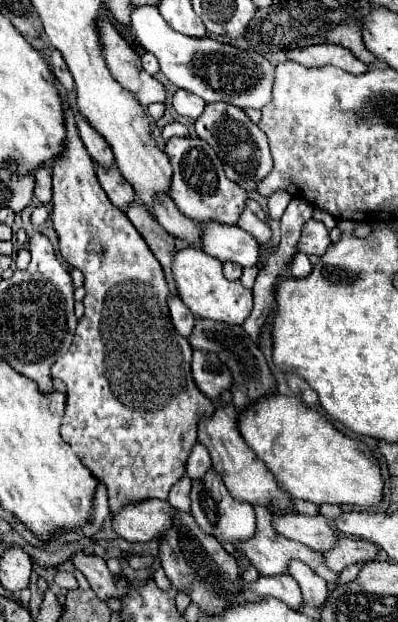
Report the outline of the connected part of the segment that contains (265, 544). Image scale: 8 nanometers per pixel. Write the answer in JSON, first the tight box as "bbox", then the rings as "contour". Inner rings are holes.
{"bbox":[239,507,337,587],"contour":[[[255,507],[255,515],[257,515],[257,535],[255,535],[255,539],[247,539],[245,543],[241,543],[241,545],[239,545],[239,551],[253,563],[253,567],[259,571],[259,575],[283,575],[283,573],[289,571],[289,561],[299,559],[299,561],[303,561],[305,565],[309,565],[317,575],[321,575],[321,577],[329,583],[329,587],[333,587],[333,583],[337,581],[337,573],[331,571],[331,569],[325,565],[323,555],[321,555],[319,551],[313,551],[313,549],[309,549],[307,545],[301,545],[301,543],[297,543],[297,541],[291,541],[291,539],[279,535],[279,533],[273,529],[273,525],[271,525],[273,515],[271,515],[265,507]]]}

